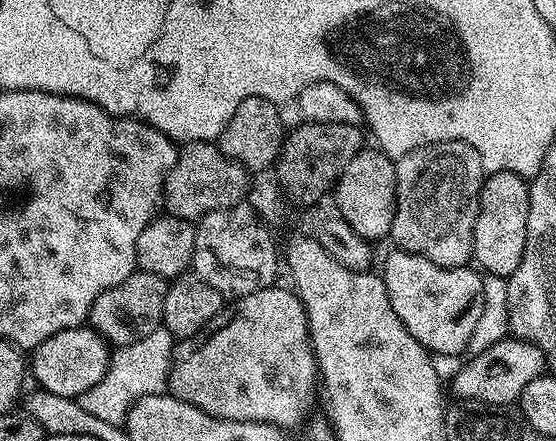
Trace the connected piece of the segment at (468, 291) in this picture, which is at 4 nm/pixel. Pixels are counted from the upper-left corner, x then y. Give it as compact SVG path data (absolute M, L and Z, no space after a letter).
M410 251L394 252L385 259L383 278L391 297L391 309L399 313L407 333L437 357L468 352L475 325L479 325L479 313L483 313L482 272L469 265L440 267Z

